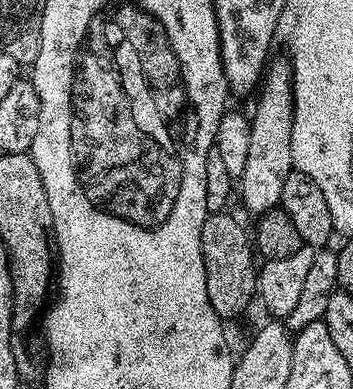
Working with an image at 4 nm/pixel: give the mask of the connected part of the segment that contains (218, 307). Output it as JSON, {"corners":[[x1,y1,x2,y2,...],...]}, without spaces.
{"corners":[[228,212,209,214,202,224,202,260,206,268,206,296,210,296,214,312,218,312,222,320,238,317,257,297,258,262,249,231,247,234,243,224,231,218]]}

